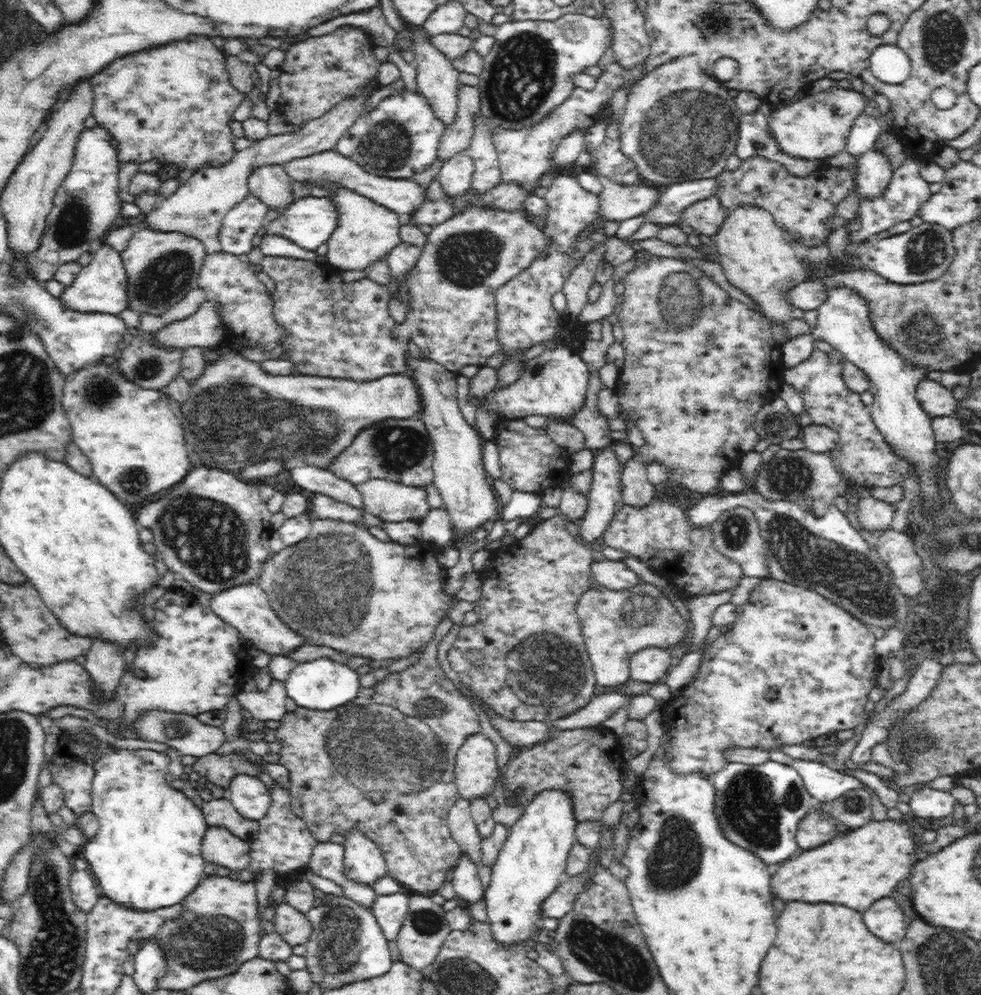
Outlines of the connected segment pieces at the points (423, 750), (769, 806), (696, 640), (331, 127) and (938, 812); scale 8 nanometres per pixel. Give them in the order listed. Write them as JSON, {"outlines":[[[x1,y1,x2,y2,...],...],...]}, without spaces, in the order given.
{"outlines":[[[433,640,428,644,428,648,425,648,424,654,415,664,402,671,390,673,388,676,383,677,383,680,376,681,369,688,361,687,358,696,351,700,350,703,343,704,342,707,336,707,334,710,328,711,297,707,294,711,286,712,286,715,280,720,280,726,275,730,275,736,272,739,278,741,281,747,278,754,279,759,276,763,282,765,288,771,291,811,307,824,307,827,312,831,312,836,318,842,326,842,330,841,334,833,346,836,348,832,354,829,366,833,368,838,379,845,387,865,388,876,402,882,402,884,406,884,406,886,410,886,412,890,416,890,416,893,420,894,428,894,428,890,442,888,442,884,446,882,446,878,444,878,446,870,450,866,456,867,459,857,462,856,460,848,452,850,452,854,450,854,450,848,452,846,456,848,456,842,450,838,450,831,442,824,442,818,459,798,454,776,457,752,464,745,466,739,478,734,478,730,481,730,479,715,472,707,471,700,456,688,452,680,446,676,440,664,438,664,438,659,436,659,437,643,437,640]],[[769,761,762,765,752,765,752,764,741,764,741,763,730,763,728,766,721,769,714,776,710,778,715,789,715,815,719,819,719,824,722,826,722,833,729,841,736,844,736,846,747,849,750,853,754,853,756,857,759,857,766,865,771,866,772,869,776,868,778,865,789,860,798,852,798,843,796,838,796,833,799,827,799,822,808,814,809,811,815,810,818,802,810,796,808,790,804,787,804,782,802,781,799,773,796,772,795,768,786,766,786,764,778,764,778,762]],[[732,590,730,591,722,591,719,593,712,593,709,595,702,595,702,596,697,596,697,597,692,597,691,599,688,599,685,604,688,606,688,610,690,611,691,614,691,621,692,621,692,626,694,626,694,629,691,631,692,635,692,645,690,650,696,650,700,644,705,640,708,630,712,628,712,617,714,614,714,611,719,607,722,606,723,604,726,604,728,602,731,602,732,598]],[[367,97,347,98,339,102,332,110,324,113,324,116,310,120,293,133,264,136,254,141,252,146,236,150,230,162,220,167,204,168,203,171,193,173,175,192,162,198,157,206,144,217,142,220,144,227,160,232,183,233,188,237,198,238,205,247,205,253,222,251,218,230,222,226,225,214,249,195,249,174,261,166,282,165,292,158,333,150,338,138,358,117,366,113,364,102]],[[922,788,910,794,910,801,908,801,911,816,928,824,942,818,950,818,952,822,956,803,949,792,932,790,932,788]]]}

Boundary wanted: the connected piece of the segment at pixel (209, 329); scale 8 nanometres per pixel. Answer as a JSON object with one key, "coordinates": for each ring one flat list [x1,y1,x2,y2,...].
{"coordinates":[[204,302,195,314,164,326,157,334,157,343,168,349,184,349,190,346,217,348,222,343,224,331,220,320,219,306]]}

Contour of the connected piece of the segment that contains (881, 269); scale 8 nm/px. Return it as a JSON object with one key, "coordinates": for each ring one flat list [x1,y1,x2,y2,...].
{"coordinates":[[923,222,904,233,882,238,874,241,872,245,858,249,857,256,861,262,861,269,876,272,877,275,895,284,910,285,940,279,955,259,955,248,951,230]]}

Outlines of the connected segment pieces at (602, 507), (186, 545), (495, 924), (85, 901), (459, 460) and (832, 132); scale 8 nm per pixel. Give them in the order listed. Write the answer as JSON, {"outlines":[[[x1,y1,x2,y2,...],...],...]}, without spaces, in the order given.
{"outlines":[[[604,448,593,462,593,480,587,493,588,506,580,527,580,536,588,542,596,542,611,521,616,511,623,508,625,502,620,495,620,467,614,451]],[[196,468,188,472,186,478,172,488,164,498,157,498,144,504,136,514,137,525,148,528,153,534,152,543,158,552,162,569,178,575,190,582,196,590,219,593,223,589,254,582,263,570,264,563,273,555,267,549,273,514,260,499,258,487,240,482,237,474,228,474,216,468]],[[546,789,538,793,522,811,522,816,516,824,509,828,508,838,492,866,491,881,485,889,484,896,487,921,491,924,491,931,495,940,505,946,513,946,515,942,525,944,527,940,536,939,544,919,541,904,566,877,567,859,571,848,575,846,575,830,578,823,574,813,574,798,567,793,567,790]],[[74,870,70,876,70,896,72,903,87,914,95,907,99,899,98,881,94,879,94,875,87,870]],[[408,348,407,361,411,364,411,372,408,376,416,386,419,386,419,392,422,393,422,411,417,418,425,424,432,441,432,468,435,472,433,483,443,504,448,506,445,509,451,517,452,526,458,530,460,536,470,534,472,530,480,528,482,524,498,516,498,508,500,508,482,463,484,440,476,427,468,424,458,409,458,401,456,401,458,374,420,355,415,349,410,351]],[[833,86,825,92,810,93,777,106,769,117,769,130,779,150,790,158,819,162,845,150,854,121,866,111,869,111,868,100,861,92]]]}

